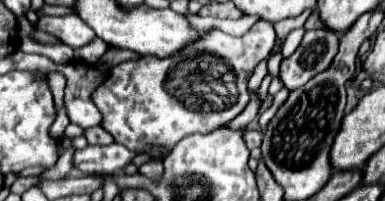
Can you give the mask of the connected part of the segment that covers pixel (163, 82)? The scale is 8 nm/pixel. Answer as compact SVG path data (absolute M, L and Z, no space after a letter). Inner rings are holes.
M259 20L241 38L233 38L221 30L209 30L201 36L201 42L193 42L193 46L179 50L169 58L143 56L141 60L121 62L109 72L105 82L91 94L91 100L97 104L99 112L103 114L101 126L113 136L117 144L123 144L135 154L151 156L149 162L140 166L139 172L151 180L159 180L164 170L161 158L167 156L181 138L195 132L201 134L213 132L215 128L225 126L229 120L233 120L237 114L243 112L243 108L249 102L249 94L247 94L249 76L253 74L253 68L263 58L269 56L273 44L275 44L273 24Z

